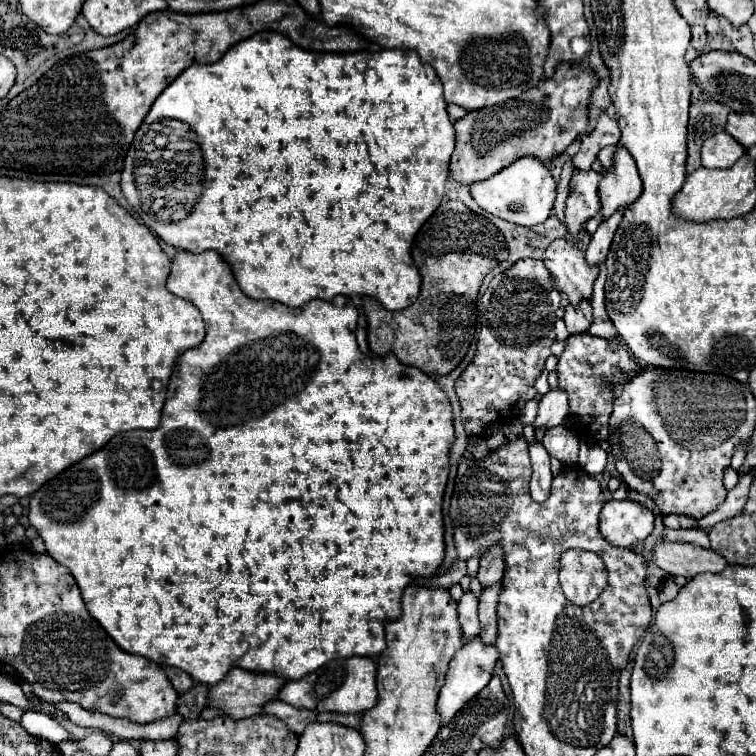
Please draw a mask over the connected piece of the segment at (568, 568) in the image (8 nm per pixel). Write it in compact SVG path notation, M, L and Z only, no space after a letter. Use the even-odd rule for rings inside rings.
M567 550L561 556L559 582L567 600L585 606L599 596L599 584L607 582L607 570L603 560L593 552Z

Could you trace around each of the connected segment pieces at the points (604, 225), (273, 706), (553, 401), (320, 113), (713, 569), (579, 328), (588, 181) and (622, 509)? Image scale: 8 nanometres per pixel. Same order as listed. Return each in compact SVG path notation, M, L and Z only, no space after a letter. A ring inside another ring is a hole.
M621 208L621 212L615 212L613 216L609 216L609 220L601 220L601 224L599 224L597 232L591 236L591 242L589 242L587 252L585 252L589 264L599 266L599 264L605 262L611 240L613 240L613 234L615 234L621 218L623 218L623 208Z
M273 700L265 706L265 714L273 714L279 720L283 720L289 730L293 730L295 734L303 734L307 722L315 722L319 712L317 710L305 710L305 708L295 708L291 704L285 704L281 700Z
M561 388L551 390L539 402L539 410L537 410L537 418L533 422L533 428L535 430L541 430L541 428L549 430L553 426L561 426L561 424L565 424L567 412L569 412L567 394Z
M261 32L229 48L227 54L215 64L193 64L159 94L125 154L121 190L143 224L147 224L165 244L193 254L207 250L221 254L223 260L229 262L245 296L253 300L275 300L289 308L299 308L313 298L331 300L339 294L361 294L377 298L387 310L403 310L417 300L421 292L421 276L411 258L413 238L421 224L425 224L425 220L439 208L449 178L455 130L445 106L447 104L437 72L433 72L429 64L423 64L413 50L379 50L375 54L319 54L295 46L279 32ZM359 60L367 62L363 72L355 68L355 62Z
M661 540L655 546L653 558L655 558L655 564L663 568L667 574L671 576L679 574L679 576L685 576L687 580L703 572L717 574L729 566L729 562L713 550L705 550L701 546L683 544L683 542L673 544L667 540Z
M583 302L581 308L573 308L573 306L567 306L565 308L565 324L567 324L567 330L569 334L573 336L573 332L587 332L589 326L593 324L593 310L591 310L591 304L589 302Z
M589 170L589 172L573 172L571 180L571 192L567 198L567 210L565 210L565 224L567 230L577 238L583 224L597 216L601 210L601 200L597 196L597 182L601 174Z
M611 500L599 514L599 532L609 544L629 548L653 532L653 522L653 512L639 502Z

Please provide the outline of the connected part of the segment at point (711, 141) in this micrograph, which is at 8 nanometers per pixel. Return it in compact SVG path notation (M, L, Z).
M727 132L715 134L703 142L701 148L701 164L705 168L731 168L741 156L745 148L733 140Z

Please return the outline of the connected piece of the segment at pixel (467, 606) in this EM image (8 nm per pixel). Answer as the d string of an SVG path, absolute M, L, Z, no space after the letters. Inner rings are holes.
M465 592L459 600L459 622L463 630L463 640L471 640L479 634L479 618L477 618L477 596L473 592Z

